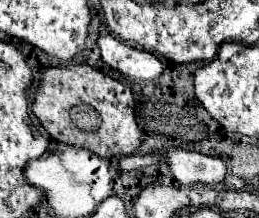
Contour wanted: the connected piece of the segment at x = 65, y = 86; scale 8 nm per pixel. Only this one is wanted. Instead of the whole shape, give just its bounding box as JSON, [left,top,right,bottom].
[32,64,144,158]

